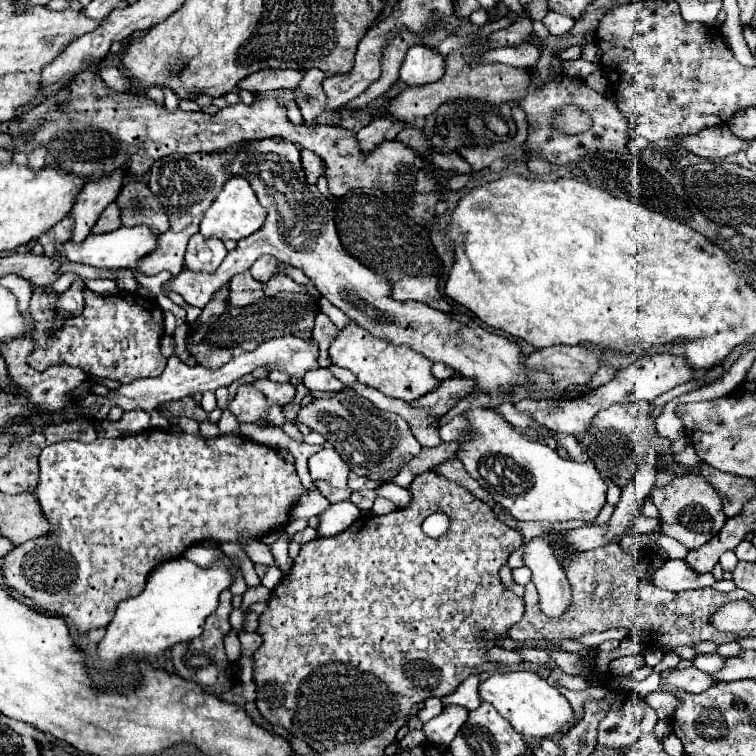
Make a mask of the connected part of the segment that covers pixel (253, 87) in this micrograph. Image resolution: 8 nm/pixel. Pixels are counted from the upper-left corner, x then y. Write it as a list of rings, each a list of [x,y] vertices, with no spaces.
[[[263,69],[257,73],[251,73],[249,77],[245,77],[237,87],[239,89],[247,89],[247,91],[257,91],[257,93],[265,93],[265,91],[273,91],[273,89],[281,89],[281,87],[297,87],[303,79],[303,71],[295,71],[295,69]]]

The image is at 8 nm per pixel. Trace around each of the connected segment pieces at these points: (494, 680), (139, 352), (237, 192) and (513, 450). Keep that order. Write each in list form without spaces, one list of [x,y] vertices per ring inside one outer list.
[[[493,671],[479,683],[481,701],[491,703],[501,717],[505,717],[517,733],[525,739],[553,737],[563,725],[573,721],[573,709],[569,701],[547,679],[529,671]]]
[[[85,289],[85,313],[65,321],[65,329],[53,337],[45,337],[49,321],[53,321],[53,301],[57,293],[33,293],[29,313],[33,319],[31,337],[37,339],[37,349],[29,355],[29,365],[37,371],[49,365],[67,363],[85,369],[85,373],[95,377],[115,379],[119,383],[133,383],[143,377],[159,377],[167,365],[167,359],[159,351],[163,337],[161,307],[155,301],[145,301],[141,295],[115,293],[97,295]]]
[[[231,177],[221,193],[217,195],[217,199],[209,205],[209,209],[203,213],[203,221],[201,221],[201,229],[199,233],[207,239],[207,237],[221,237],[221,241],[227,239],[243,239],[249,233],[255,233],[265,221],[265,209],[259,205],[253,189],[249,187],[249,183],[243,177]]]
[[[471,403],[465,413],[441,425],[439,435],[445,443],[451,441],[459,443],[457,459],[465,465],[465,471],[471,473],[479,481],[479,485],[519,521],[547,521],[547,523],[569,519],[591,521],[599,515],[599,511],[605,505],[607,483],[599,477],[593,461],[575,463],[559,457],[555,449],[547,447],[541,441],[531,441],[523,431],[517,431],[509,421],[505,421],[505,417],[497,409],[487,409]]]

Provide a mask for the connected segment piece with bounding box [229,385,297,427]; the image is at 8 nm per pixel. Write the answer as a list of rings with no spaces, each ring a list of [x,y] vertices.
[[[241,385],[237,389],[237,395],[231,401],[229,411],[235,417],[241,417],[241,421],[245,423],[265,423],[269,427],[297,425],[297,423],[287,421],[287,417],[283,415],[283,407],[271,405],[267,397],[253,385]]]

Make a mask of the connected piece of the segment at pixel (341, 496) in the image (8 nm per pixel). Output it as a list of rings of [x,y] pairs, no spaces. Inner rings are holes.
[[[321,449],[311,455],[309,473],[329,503],[341,503],[351,497],[351,489],[347,487],[349,467],[335,449]]]

